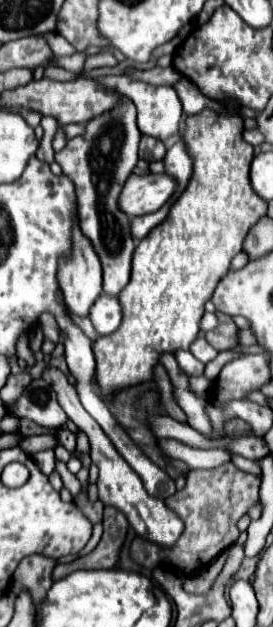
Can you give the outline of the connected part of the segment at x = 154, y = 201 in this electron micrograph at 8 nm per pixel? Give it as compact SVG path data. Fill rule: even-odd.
M132 174L120 196L120 208L128 216L142 216L162 208L176 192L178 180L170 174Z

